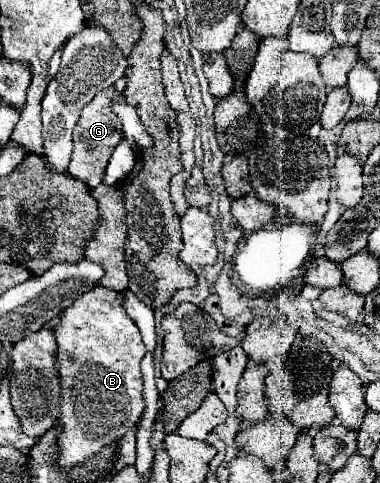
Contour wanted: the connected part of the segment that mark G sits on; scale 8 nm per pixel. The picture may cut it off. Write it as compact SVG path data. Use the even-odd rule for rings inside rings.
M105 89L101 93L97 93L93 97L91 103L87 103L81 111L81 117L73 129L73 155L71 155L71 163L69 163L69 175L83 181L89 189L97 187L103 179L105 167L109 163L109 157L115 149L115 145L121 141L123 131L121 131L121 121L115 117L115 113L109 109L109 101L111 101L111 89Z

